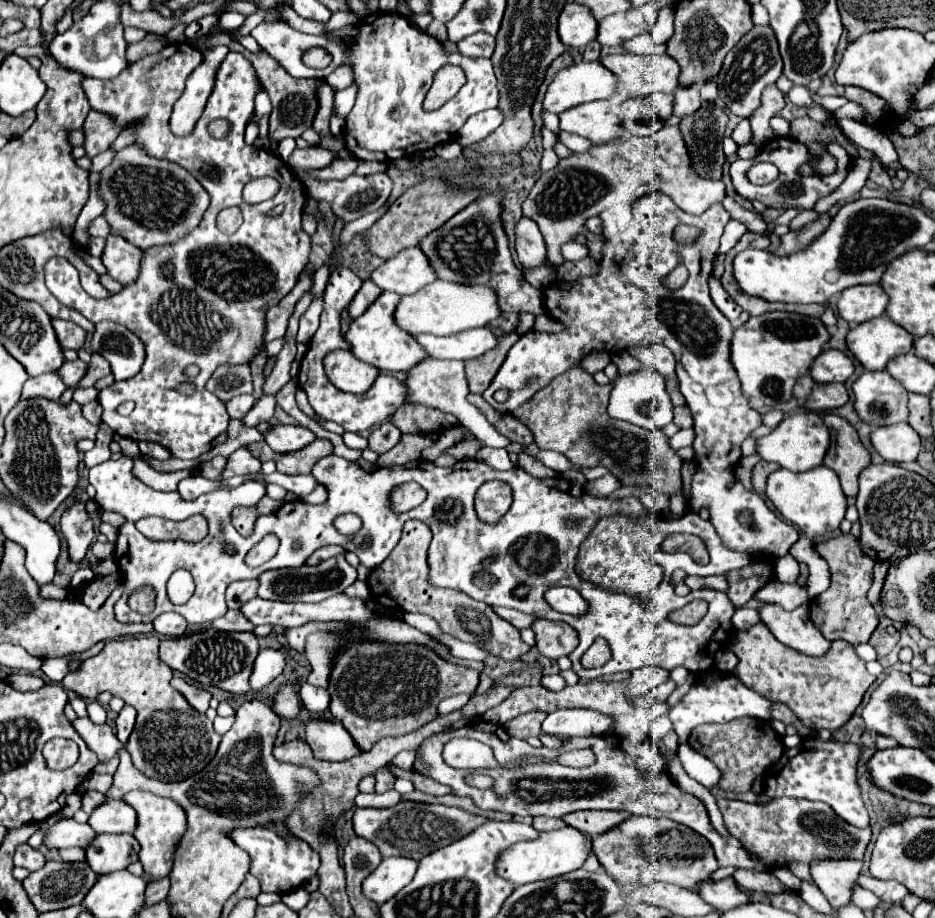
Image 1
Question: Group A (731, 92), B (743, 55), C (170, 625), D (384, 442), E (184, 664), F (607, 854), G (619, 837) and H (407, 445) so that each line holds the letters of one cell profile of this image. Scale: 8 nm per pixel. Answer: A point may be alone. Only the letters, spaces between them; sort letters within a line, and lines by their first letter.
A B
C
D
E
F G
H

